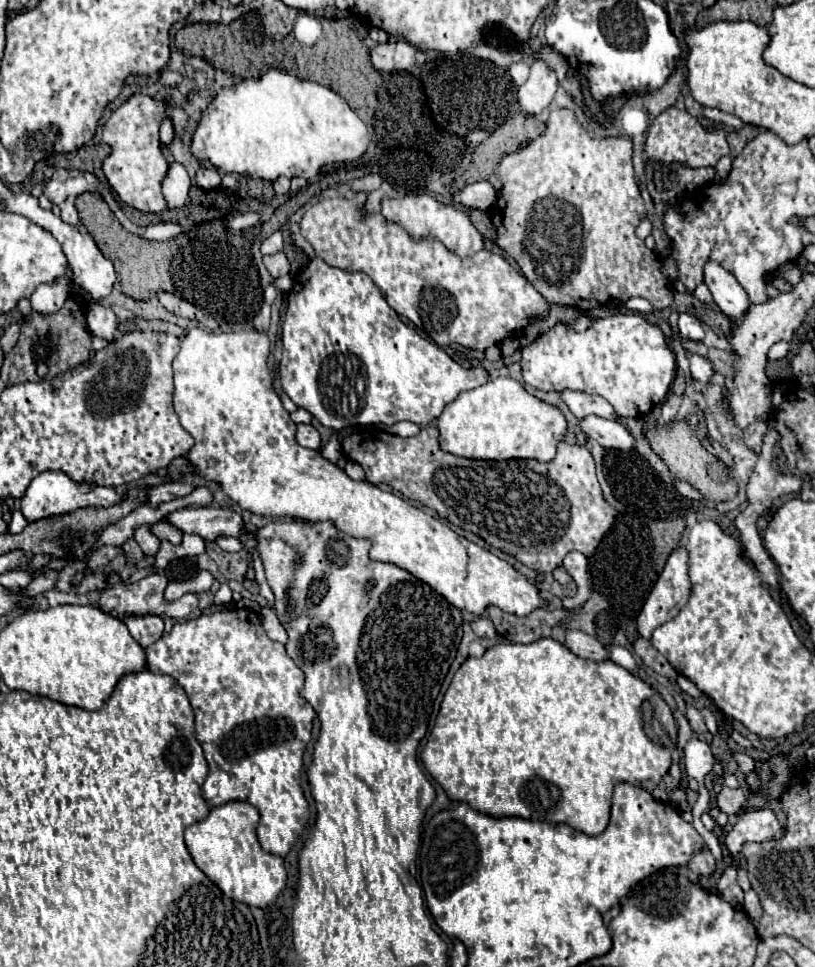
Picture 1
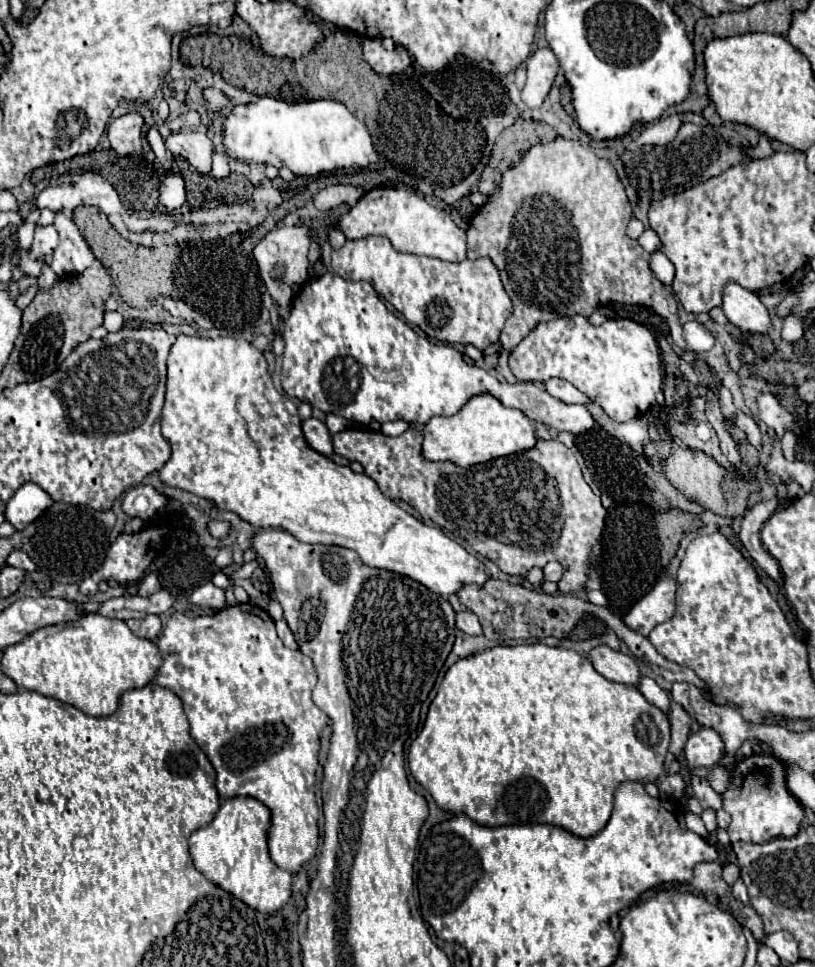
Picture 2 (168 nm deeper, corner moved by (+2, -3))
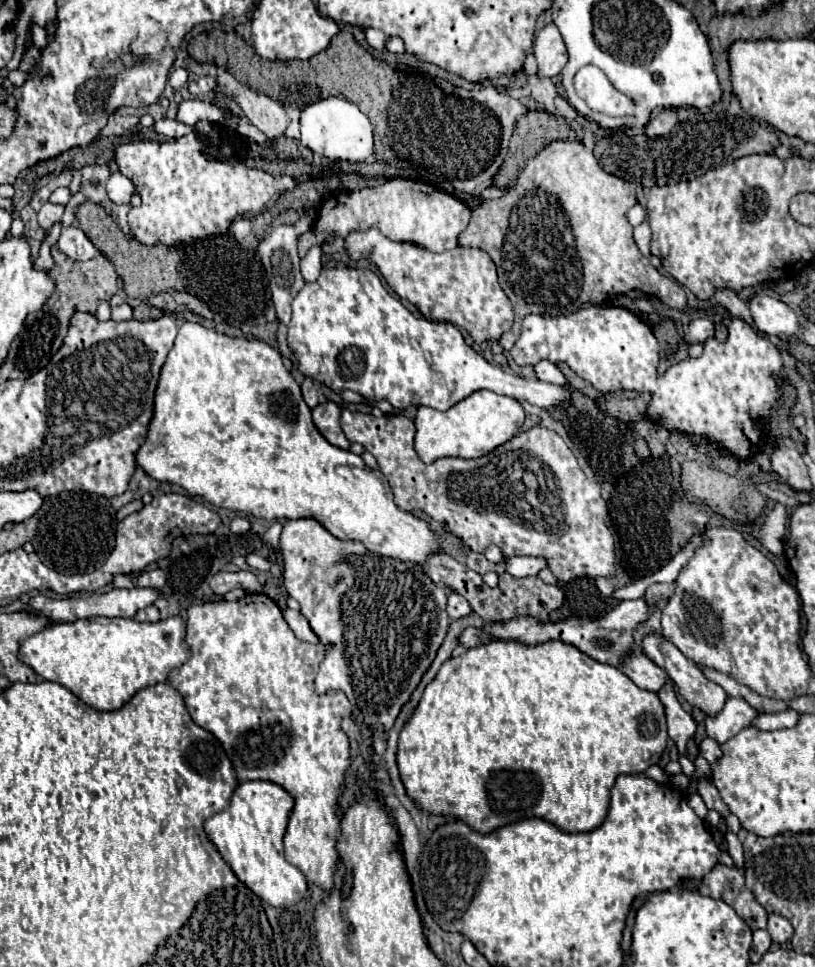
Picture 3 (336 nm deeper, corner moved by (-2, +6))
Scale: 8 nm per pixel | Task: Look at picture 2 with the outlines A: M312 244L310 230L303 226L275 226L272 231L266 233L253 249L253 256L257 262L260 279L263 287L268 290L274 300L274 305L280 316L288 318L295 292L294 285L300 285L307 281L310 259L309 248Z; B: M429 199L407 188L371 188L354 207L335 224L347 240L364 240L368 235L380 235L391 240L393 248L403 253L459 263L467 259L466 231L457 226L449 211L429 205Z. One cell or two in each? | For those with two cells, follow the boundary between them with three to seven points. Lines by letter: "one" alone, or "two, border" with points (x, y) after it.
A: one
B: one

